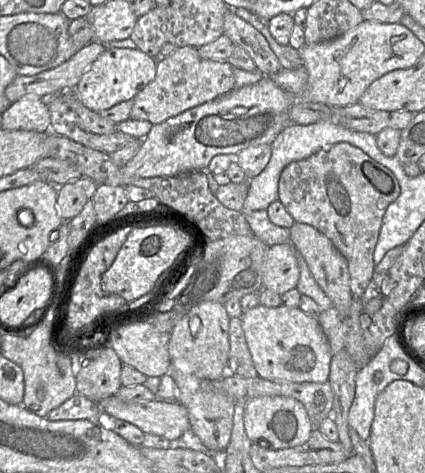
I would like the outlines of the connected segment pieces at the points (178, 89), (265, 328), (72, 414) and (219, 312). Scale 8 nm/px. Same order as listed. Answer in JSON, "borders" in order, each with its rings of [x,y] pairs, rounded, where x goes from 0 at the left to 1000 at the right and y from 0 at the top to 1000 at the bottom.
{"borders":[[[[416,99],[402,116],[374,125],[365,167],[315,205],[306,252],[344,254],[367,264],[438,233],[499,214],[553,188],[548,148],[551,142],[534,129],[511,131],[478,125],[461,99]]],[[[614,643],[572,660],[565,672],[609,797],[682,808],[772,805],[781,742],[746,672],[704,649],[626,649]]],[[[176,831],[134,863],[120,867],[108,884],[118,890],[209,888],[231,894],[238,865],[228,850]]],[[[480,636],[456,647],[416,681],[400,704],[395,744],[405,778],[496,805],[527,797],[541,740],[539,681],[527,643]]]]}

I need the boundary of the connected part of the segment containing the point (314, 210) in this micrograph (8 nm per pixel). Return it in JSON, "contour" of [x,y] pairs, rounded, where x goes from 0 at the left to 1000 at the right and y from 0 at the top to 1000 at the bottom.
{"contour":[[[798,300],[729,332],[678,347],[661,364],[654,389],[656,423],[694,469],[727,474],[769,499],[819,554],[824,613],[849,628],[880,581],[880,529],[911,438],[941,412],[941,391],[927,366],[892,347],[847,313]]]}

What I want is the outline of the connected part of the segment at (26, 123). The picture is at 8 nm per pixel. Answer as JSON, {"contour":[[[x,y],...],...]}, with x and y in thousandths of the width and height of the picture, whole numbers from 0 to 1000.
{"contour":[[[52,205],[5,239],[7,275],[113,279],[120,273],[111,207]]]}

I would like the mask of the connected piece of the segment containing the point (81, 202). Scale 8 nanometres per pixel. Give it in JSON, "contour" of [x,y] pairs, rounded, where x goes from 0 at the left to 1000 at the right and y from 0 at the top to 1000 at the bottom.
{"contour":[[[191,374],[136,395],[134,438],[151,467],[165,467],[221,414],[231,391],[209,376]]]}

